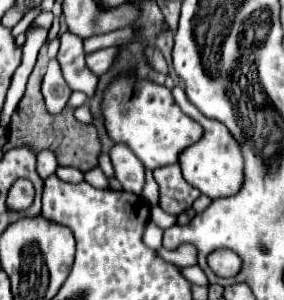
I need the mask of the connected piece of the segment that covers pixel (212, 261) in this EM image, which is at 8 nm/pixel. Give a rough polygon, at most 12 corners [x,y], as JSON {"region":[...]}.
{"region":[[219,249],[209,255],[209,267],[219,277],[231,277],[241,259]]}

